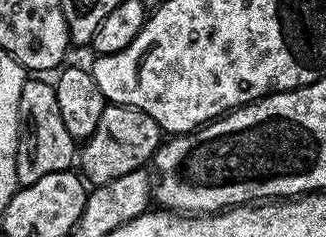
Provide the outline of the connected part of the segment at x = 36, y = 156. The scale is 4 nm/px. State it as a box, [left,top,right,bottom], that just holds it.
[16,79,76,186]

